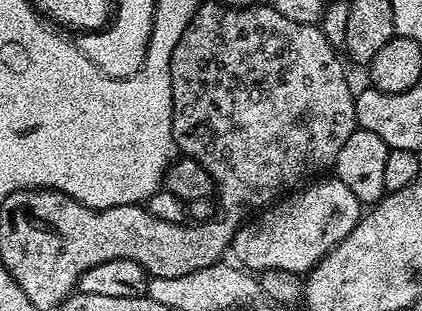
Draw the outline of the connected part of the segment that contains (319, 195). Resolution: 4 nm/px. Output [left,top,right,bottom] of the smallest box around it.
[232,177,364,275]

